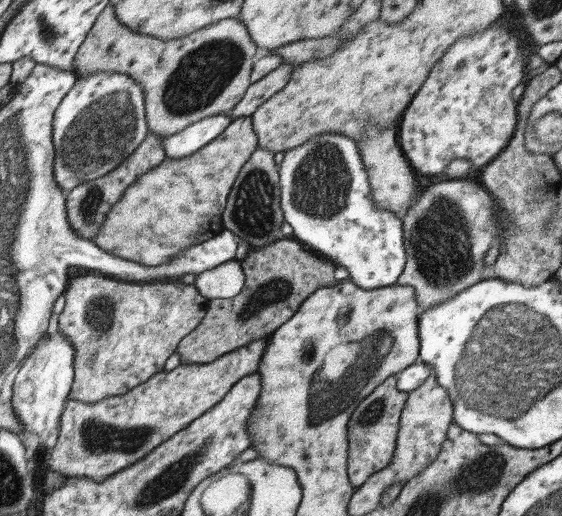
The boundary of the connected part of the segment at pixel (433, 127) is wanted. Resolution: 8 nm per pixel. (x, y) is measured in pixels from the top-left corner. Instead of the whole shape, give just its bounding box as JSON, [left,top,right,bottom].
[398,26,526,174]

